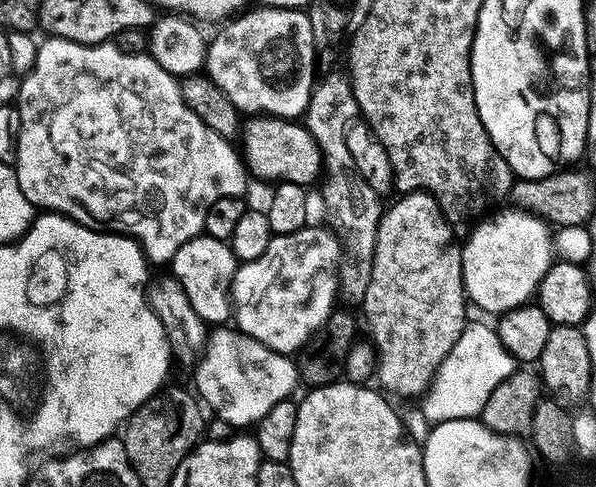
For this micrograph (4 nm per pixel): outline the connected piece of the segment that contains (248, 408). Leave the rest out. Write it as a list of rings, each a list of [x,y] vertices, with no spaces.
[[[219,327],[210,332],[207,350],[193,369],[196,387],[194,390],[214,418],[225,421],[232,429],[247,429],[258,423],[261,417],[265,417],[265,413],[269,413],[273,405],[292,398],[296,394],[295,386],[300,386],[301,383],[299,369],[291,355],[282,355],[279,351],[269,349],[261,345],[261,341],[244,335],[238,329],[230,329],[231,331],[227,329],[230,328]]]

